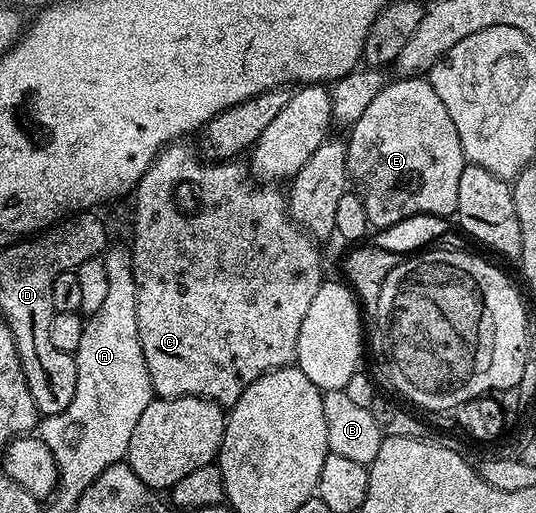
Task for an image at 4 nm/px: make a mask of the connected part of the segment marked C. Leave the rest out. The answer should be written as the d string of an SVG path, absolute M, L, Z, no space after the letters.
M185 143L166 145L160 155L153 160L153 165L147 167L143 179L139 179L135 190L137 206L133 209L131 252L133 274L137 284L139 343L143 347L147 375L151 375L153 392L157 397L206 397L208 401L215 401L222 407L231 407L239 399L239 395L243 395L246 387L255 383L255 379L271 372L272 369L284 369L286 365L294 364L303 315L307 315L323 280L321 253L317 250L318 242L304 229L298 227L290 217L286 198L282 194L280 197L277 193L268 193L265 190L268 188L254 184L244 164L202 163L195 153L194 157Z

